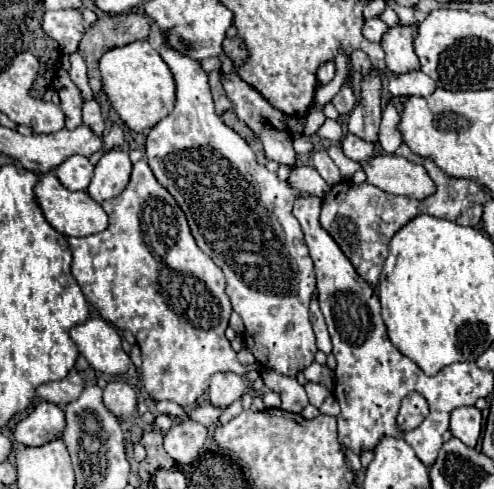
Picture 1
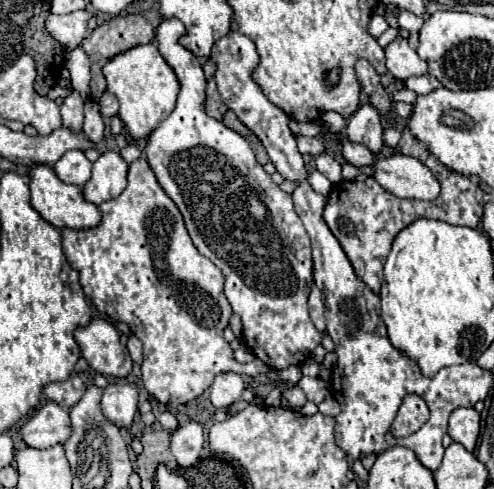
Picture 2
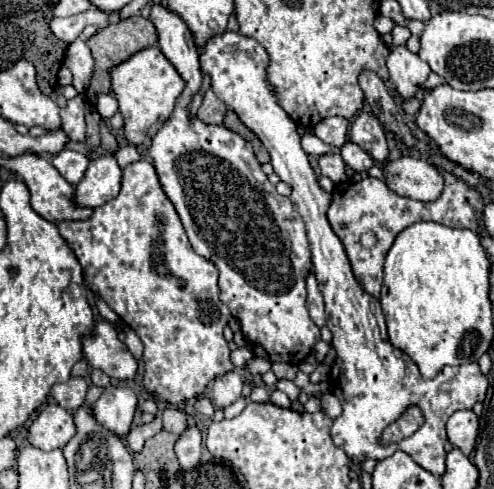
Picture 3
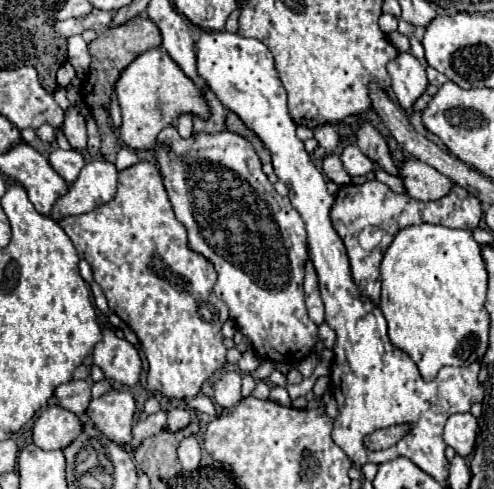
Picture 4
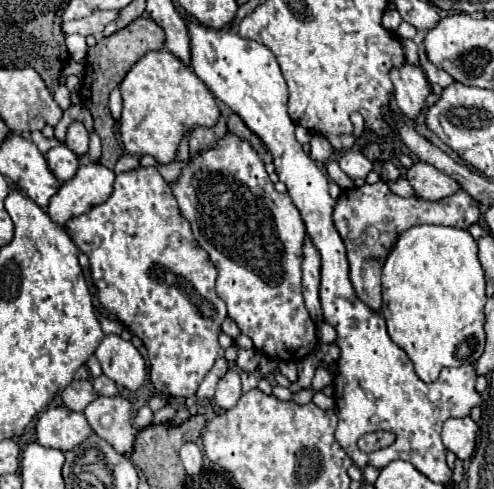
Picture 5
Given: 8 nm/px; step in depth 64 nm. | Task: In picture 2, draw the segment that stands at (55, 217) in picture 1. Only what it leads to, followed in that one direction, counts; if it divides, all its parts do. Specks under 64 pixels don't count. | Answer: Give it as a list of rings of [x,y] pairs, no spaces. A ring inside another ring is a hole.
[[[34,166],[28,170],[28,176],[30,176],[30,190],[32,190],[32,206],[34,210],[38,210],[38,214],[50,222],[52,226],[56,228],[96,228],[96,224],[100,224],[100,210],[96,204],[88,202],[82,194],[82,188],[80,186],[70,186],[70,184],[64,184],[54,168],[50,166]]]

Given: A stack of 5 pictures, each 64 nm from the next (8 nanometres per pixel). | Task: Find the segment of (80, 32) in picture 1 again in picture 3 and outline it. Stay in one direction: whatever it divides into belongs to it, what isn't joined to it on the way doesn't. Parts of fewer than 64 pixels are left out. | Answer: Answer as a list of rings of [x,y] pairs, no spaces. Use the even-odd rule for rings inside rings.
[[[88,10],[88,12],[76,14],[76,16],[68,16],[68,18],[52,18],[50,30],[58,40],[72,44],[72,40],[76,40],[82,34],[84,26],[88,26],[88,24],[96,24],[98,28],[104,28],[104,26],[108,26],[108,18],[100,10]]]

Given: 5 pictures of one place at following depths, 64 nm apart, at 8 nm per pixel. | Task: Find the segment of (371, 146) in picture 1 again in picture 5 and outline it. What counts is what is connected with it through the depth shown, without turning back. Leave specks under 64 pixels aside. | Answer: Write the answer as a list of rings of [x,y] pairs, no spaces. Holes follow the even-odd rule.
[[[344,150],[344,154],[338,160],[340,168],[352,178],[366,178],[368,172],[372,170],[372,162],[358,150]]]

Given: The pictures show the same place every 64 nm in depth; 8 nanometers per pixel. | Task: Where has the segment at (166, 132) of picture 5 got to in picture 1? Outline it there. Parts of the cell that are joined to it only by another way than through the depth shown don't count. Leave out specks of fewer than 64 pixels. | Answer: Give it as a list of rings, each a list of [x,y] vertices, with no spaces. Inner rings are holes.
[[[146,40],[108,48],[100,58],[100,74],[102,74],[102,90],[108,102],[134,132],[144,132],[146,128],[152,128],[174,108],[176,88],[172,72],[160,58],[160,54]]]

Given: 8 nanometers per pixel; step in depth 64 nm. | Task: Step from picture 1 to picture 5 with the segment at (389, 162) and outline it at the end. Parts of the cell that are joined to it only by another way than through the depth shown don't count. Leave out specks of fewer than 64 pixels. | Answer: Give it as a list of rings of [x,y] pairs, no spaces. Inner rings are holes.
[[[426,162],[412,164],[412,168],[408,168],[406,180],[414,188],[414,194],[422,200],[442,200],[460,190],[456,180],[438,172],[434,166]]]

